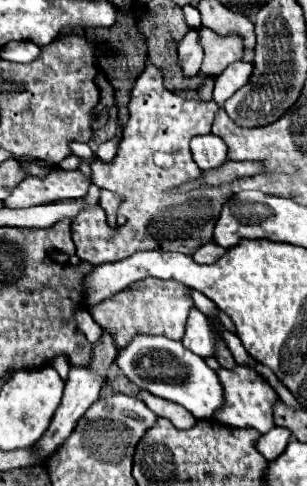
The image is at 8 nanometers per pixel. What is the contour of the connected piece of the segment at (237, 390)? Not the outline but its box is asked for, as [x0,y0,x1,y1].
[214,364,280,434]

